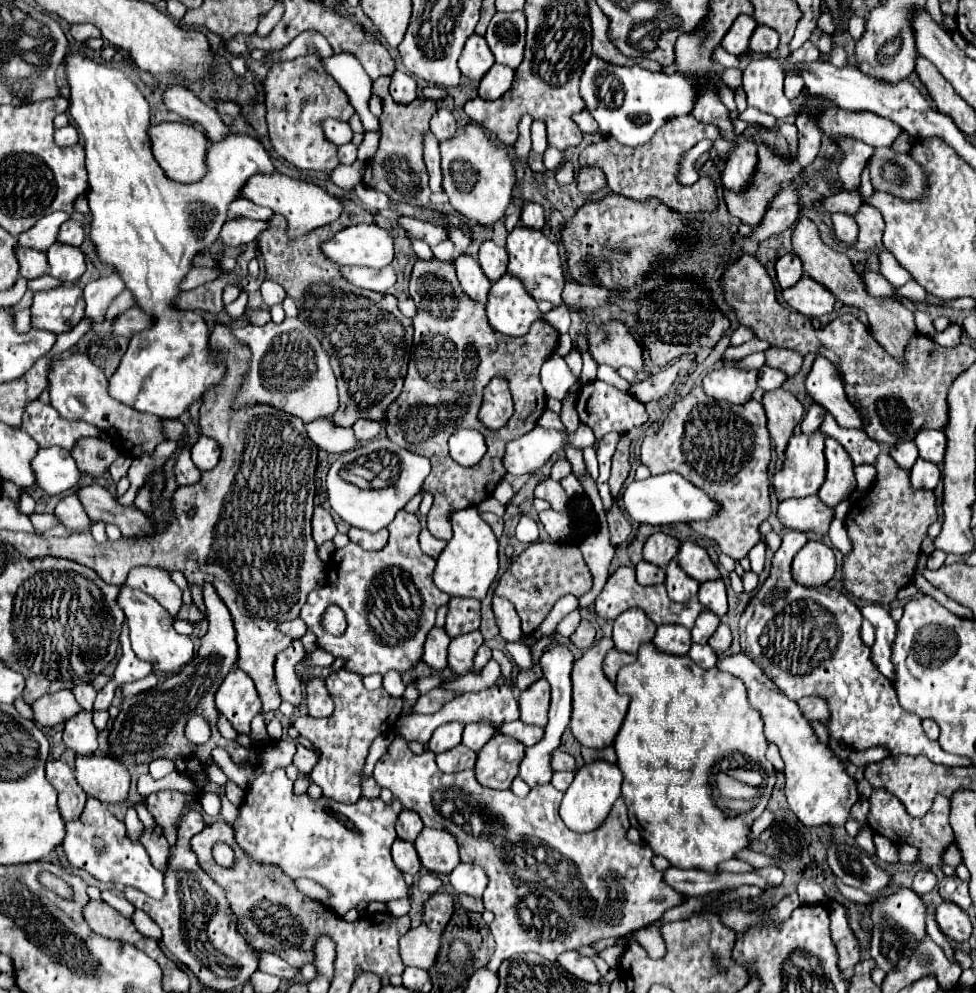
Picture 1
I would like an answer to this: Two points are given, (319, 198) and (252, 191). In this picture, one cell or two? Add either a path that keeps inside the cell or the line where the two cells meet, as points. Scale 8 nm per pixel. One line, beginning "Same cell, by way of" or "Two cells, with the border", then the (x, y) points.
Same cell, by way of (286, 193)

